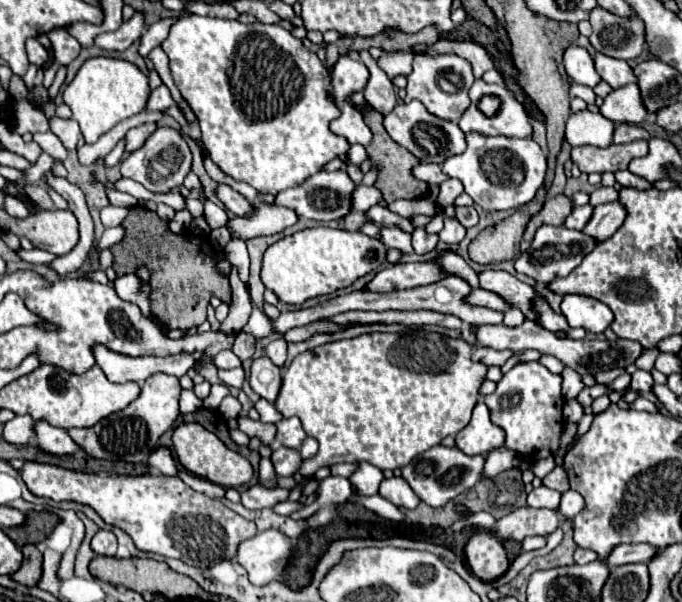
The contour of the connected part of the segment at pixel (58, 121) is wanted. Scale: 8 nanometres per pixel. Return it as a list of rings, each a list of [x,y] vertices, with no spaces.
[[[54,117],[49,120],[50,127],[54,127],[54,134],[62,140],[64,148],[66,150],[72,150],[76,148],[78,144],[78,138],[80,138],[80,128],[78,128],[78,122],[68,118],[68,120],[62,120],[62,118]]]

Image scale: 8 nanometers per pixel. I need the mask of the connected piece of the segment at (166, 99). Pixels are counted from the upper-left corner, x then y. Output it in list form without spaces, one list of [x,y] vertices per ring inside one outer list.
[[[162,84],[160,88],[152,90],[150,96],[148,96],[148,102],[146,102],[146,112],[152,112],[152,110],[162,110],[162,108],[170,108],[174,104],[172,96],[170,96],[170,90]]]

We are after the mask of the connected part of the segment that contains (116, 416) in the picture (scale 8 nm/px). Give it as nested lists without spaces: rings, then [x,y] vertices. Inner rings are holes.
[[[152,374],[144,382],[140,396],[124,410],[106,416],[92,428],[70,428],[68,434],[86,450],[86,454],[94,458],[114,462],[144,462],[150,450],[158,444],[158,438],[174,424],[176,416],[180,414],[178,410],[180,390],[182,388],[174,376]]]

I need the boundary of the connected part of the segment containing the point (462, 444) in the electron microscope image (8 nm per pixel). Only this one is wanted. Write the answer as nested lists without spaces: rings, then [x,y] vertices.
[[[478,402],[472,410],[472,418],[466,428],[456,434],[456,448],[468,456],[488,454],[504,444],[504,430],[490,422],[490,412],[484,402]]]

